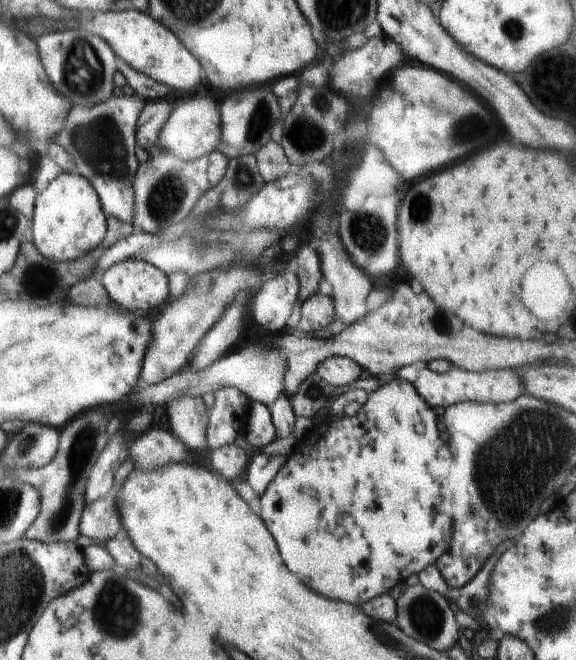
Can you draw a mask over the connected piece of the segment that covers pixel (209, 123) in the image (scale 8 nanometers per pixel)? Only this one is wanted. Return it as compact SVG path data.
M190 98L174 105L168 121L162 126L159 143L170 154L183 160L196 160L206 154L219 150L220 142L220 114L216 104L210 98Z

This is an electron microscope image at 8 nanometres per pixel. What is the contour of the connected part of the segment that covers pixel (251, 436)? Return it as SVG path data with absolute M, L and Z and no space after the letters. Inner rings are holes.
M251 401L251 418L245 438L254 448L263 448L276 439L270 410L264 404Z

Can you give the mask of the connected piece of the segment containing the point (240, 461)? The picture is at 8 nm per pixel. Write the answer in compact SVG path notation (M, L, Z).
M222 446L220 449L210 450L207 456L210 456L208 460L212 464L212 471L226 478L228 482L237 481L247 470L246 451L239 446Z

